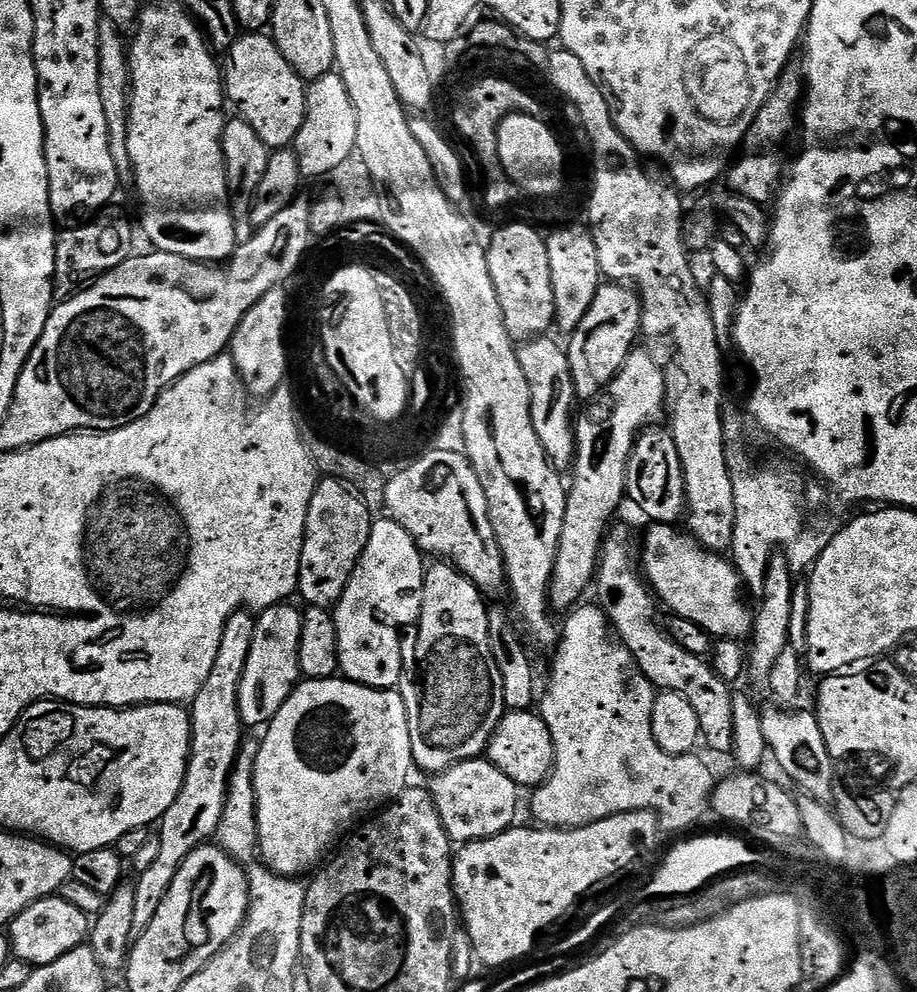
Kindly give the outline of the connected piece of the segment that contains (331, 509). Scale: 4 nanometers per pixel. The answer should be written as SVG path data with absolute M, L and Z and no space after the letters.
M327 478L321 479L317 483L314 494L310 498L310 510L308 511L308 517L306 518L306 530L304 531L304 545L302 546L302 558L300 559L300 577L296 583L298 589L298 596L301 596L305 601L305 605L313 608L326 608L331 609L342 598L342 594L346 590L346 586L350 582L350 574L355 570L358 558L362 554L362 550L366 546L366 542L370 538L370 530L372 529L372 521L374 519L373 513L364 505L364 501L348 487L347 484L343 484L340 480L330 480Z

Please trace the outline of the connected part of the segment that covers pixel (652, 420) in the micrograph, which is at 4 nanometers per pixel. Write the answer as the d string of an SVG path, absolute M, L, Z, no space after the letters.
M640 351L631 352L619 374L575 421L576 459L570 472L572 484L570 480L566 518L562 518L562 538L549 588L549 605L555 611L566 612L574 608L595 581L600 550L610 528L608 519L626 500L628 463L636 449L636 438L645 428L659 425L660 419L666 416L670 384L665 369L656 365L650 353Z

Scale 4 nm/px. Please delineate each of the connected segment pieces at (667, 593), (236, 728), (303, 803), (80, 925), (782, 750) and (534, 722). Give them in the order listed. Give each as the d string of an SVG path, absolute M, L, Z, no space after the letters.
M653 523L651 527L652 529L645 534L644 540L642 536L638 559L642 565L642 575L648 581L648 586L657 601L663 607L665 604L672 611L673 617L681 616L694 622L694 626L702 626L702 630L706 630L713 638L747 641L753 635L754 612L753 609L748 609L748 604L744 601L746 585L731 559L725 558L719 552L703 548L687 531L679 532L679 527L658 523Z
M248 610L236 612L229 618L222 630L222 646L218 646L218 658L214 658L210 678L206 678L202 690L198 690L196 697L190 701L192 745L182 790L178 790L178 798L174 798L170 810L166 810L164 819L159 821L158 858L154 858L152 865L134 880L134 924L130 929L134 938L145 932L150 922L154 922L154 914L158 914L158 906L162 906L162 898L166 898L166 890L170 890L170 882L174 882L174 874L178 874L184 859L201 844L209 843L216 836L222 821L228 780L239 758L241 744L246 739L246 725L240 721L238 710L238 690L242 670L246 670L246 658L254 642L256 621L257 617Z
M348 682L340 684L329 683L328 692L303 692L297 690L290 694L290 698L278 710L272 723L263 729L264 740L262 746L257 750L255 761L255 787L256 787L256 810L257 810L257 838L259 840L259 851L265 864L277 872L279 876L289 878L299 877L303 868L308 868L312 860L320 856L336 840L336 835L347 826L351 820L359 821L360 812L368 808L368 804L380 806L385 803L384 796L395 798L401 791L409 787L408 768L410 769L410 749L408 747L408 719L406 718L406 702L400 700L399 691L377 690L375 688L362 688L353 686Z
M59 894L34 902L22 910L22 914L15 916L10 925L10 943L15 959L25 960L33 966L49 964L62 958L62 954L81 947L89 936L89 913L78 910L78 906L66 902Z
M771 706L772 708L764 708L761 711L761 722L762 722L762 732L765 735L765 740L768 743L767 751L770 753L771 759L776 759L778 763L780 763L780 768L785 772L786 775L789 776L790 779L793 780L794 783L797 784L801 789L799 790L801 793L804 793L808 796L813 796L815 800L822 800L825 802L831 801L832 799L832 791L834 790L834 770L836 769L836 764L832 759L832 755L830 754L830 750L826 746L826 738L822 738L822 730L818 726L818 722L816 721L815 715L811 711L808 712L792 712L796 710L789 710L784 706Z
M505 711L488 743L488 759L506 778L510 778L521 789L535 790L548 781L552 767L556 765L554 738L550 738L550 726L535 711Z

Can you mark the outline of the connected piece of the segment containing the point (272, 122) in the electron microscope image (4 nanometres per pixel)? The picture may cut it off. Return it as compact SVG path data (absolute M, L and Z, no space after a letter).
M240 34L235 37L232 49L228 52L228 68L223 73L222 79L226 85L226 96L237 108L239 119L245 120L250 126L254 126L254 134L262 138L262 142L269 148L289 147L295 141L296 136L302 130L304 116L308 112L308 92L305 81L286 62L282 50L274 43L268 34Z

